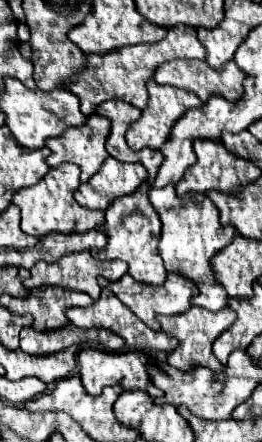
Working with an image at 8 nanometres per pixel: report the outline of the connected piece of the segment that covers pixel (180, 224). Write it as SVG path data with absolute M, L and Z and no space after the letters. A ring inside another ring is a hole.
M173 184L164 188L151 187L149 200L159 212L163 222L161 240L159 240L159 256L163 258L165 270L175 274L185 274L197 284L199 294L191 300L193 306L201 306L211 312L223 310L229 304L229 296L225 294L225 288L213 276L211 258L233 240L235 226L219 224L219 212L205 194L187 194L185 198L177 198Z

